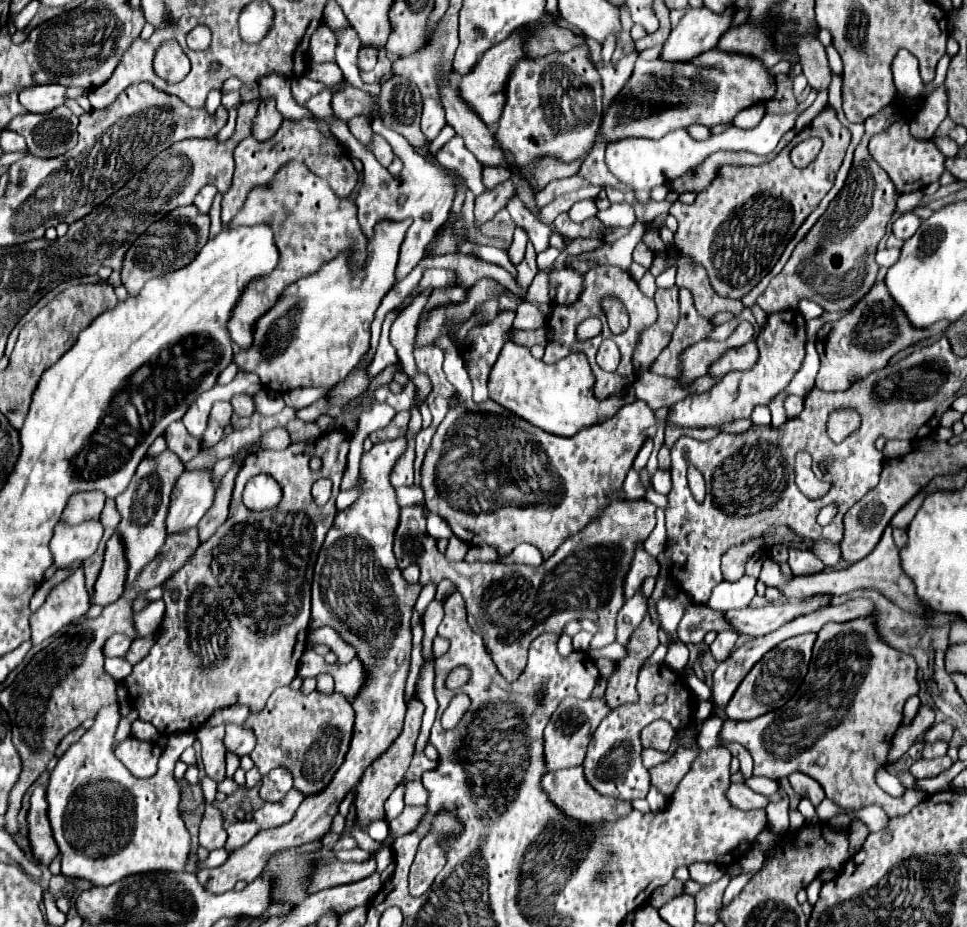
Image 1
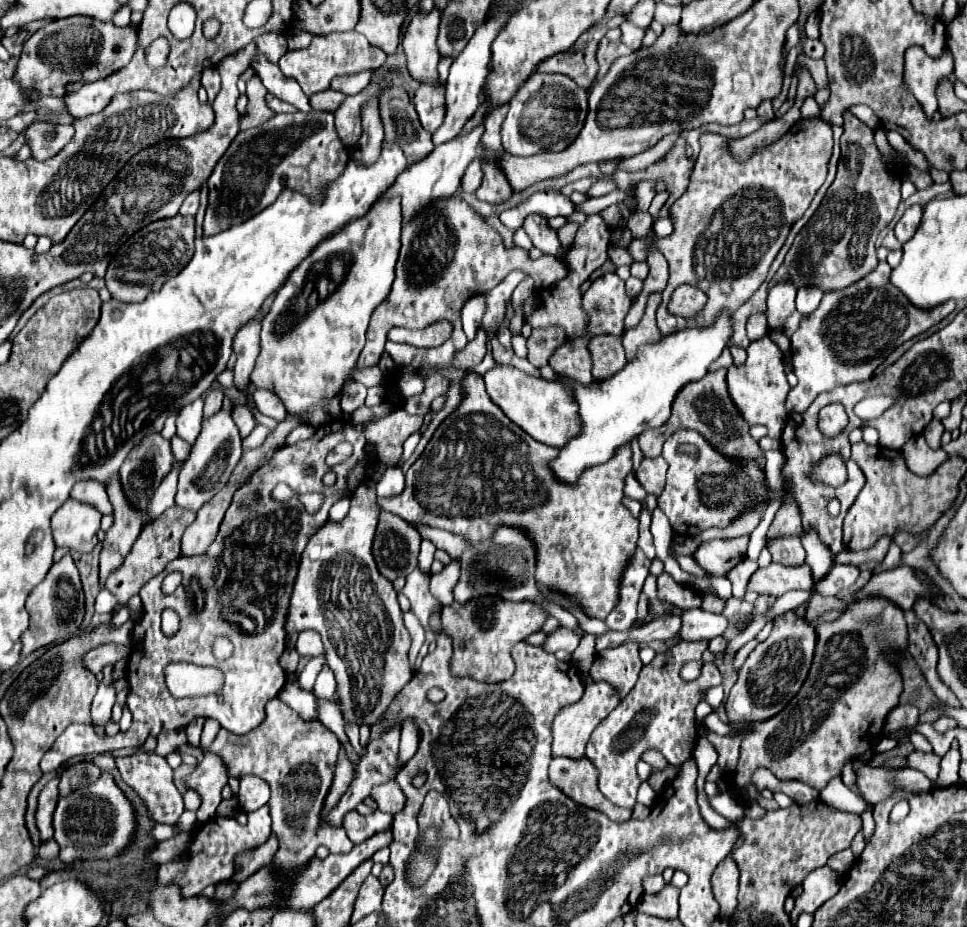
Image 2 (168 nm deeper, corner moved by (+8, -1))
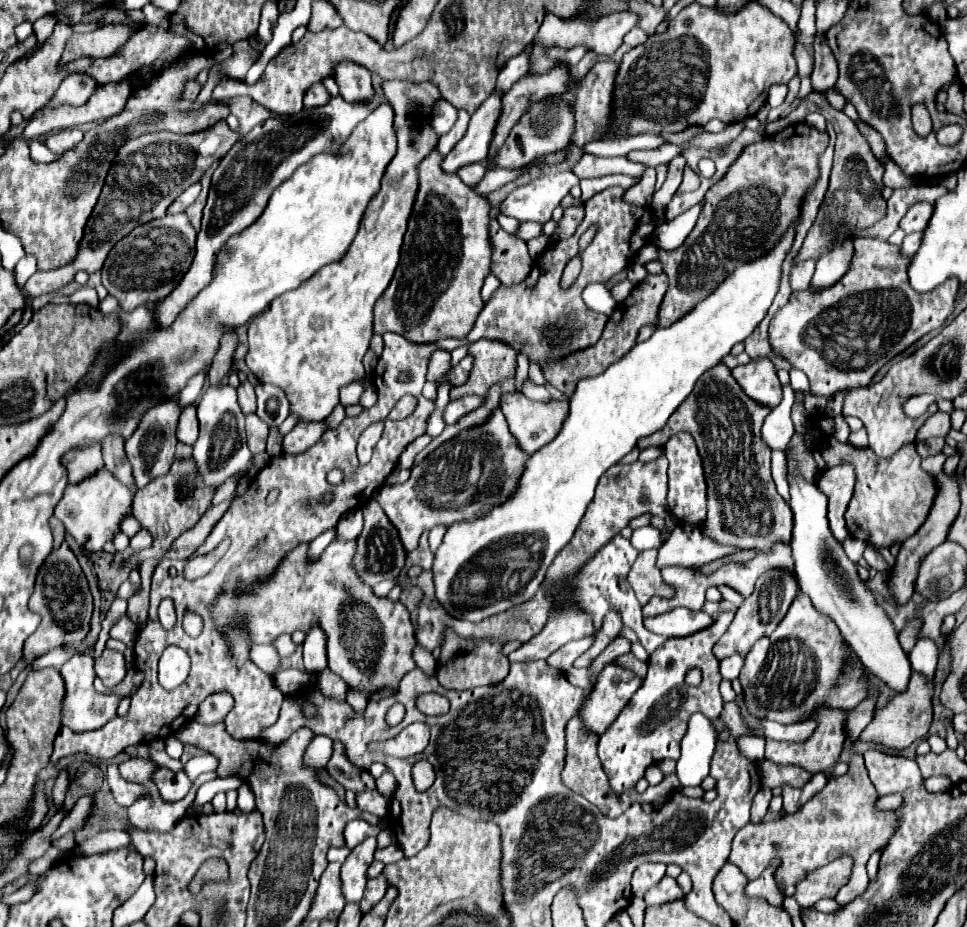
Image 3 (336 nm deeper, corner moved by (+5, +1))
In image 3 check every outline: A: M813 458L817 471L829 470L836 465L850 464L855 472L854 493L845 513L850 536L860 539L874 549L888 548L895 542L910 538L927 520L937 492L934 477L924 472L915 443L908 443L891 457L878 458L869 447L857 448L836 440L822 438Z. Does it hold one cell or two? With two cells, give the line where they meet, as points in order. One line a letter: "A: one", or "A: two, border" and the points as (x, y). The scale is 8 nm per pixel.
A: one

